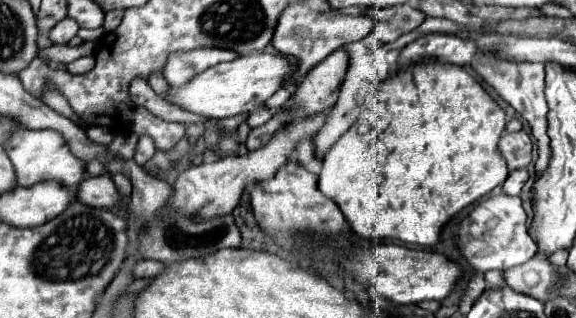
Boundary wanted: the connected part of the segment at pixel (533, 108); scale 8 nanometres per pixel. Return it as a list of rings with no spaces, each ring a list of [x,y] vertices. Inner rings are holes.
[[[476,55],[474,61],[472,61],[472,67],[474,71],[488,83],[492,85],[498,95],[516,109],[516,113],[530,125],[532,129],[532,135],[536,137],[538,141],[538,159],[536,159],[536,177],[534,181],[538,181],[538,175],[542,175],[542,171],[546,171],[546,163],[550,163],[550,137],[546,135],[546,95],[544,95],[544,65],[542,63],[510,63],[510,61],[498,61],[498,59],[492,59],[490,55]]]

